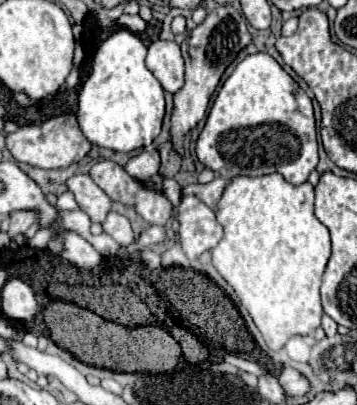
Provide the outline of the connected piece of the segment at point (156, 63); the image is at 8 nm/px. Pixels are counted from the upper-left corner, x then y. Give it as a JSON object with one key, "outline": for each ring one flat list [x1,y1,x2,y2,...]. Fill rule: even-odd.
{"outline":[[170,40,152,42,148,48,146,66,158,78,158,82,166,92,174,94,178,88,182,88,184,58,176,42]]}

